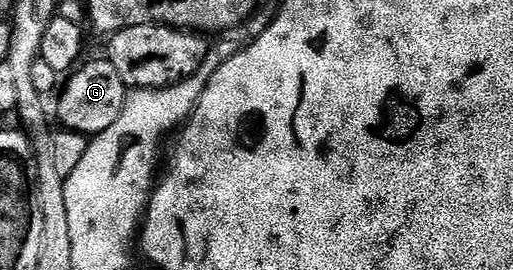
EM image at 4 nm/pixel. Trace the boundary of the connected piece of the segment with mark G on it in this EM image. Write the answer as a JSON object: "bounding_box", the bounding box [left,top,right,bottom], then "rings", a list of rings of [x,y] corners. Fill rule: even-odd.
{"bounding_box":[57,57,127,137],"rings":[[[108,57],[93,59],[90,63],[82,62],[66,79],[69,80],[66,83],[64,80],[59,91],[61,100],[57,103],[57,119],[61,122],[58,124],[64,130],[92,137],[111,129],[111,125],[119,121],[119,113],[123,113],[125,108],[127,88]]]}

